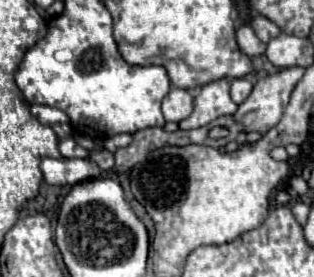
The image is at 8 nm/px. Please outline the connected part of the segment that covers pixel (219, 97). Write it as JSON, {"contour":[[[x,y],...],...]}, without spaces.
{"contour":[[[218,79],[204,85],[194,97],[194,111],[188,119],[180,121],[180,129],[204,127],[220,115],[236,111],[236,103],[230,99],[230,81]]]}

